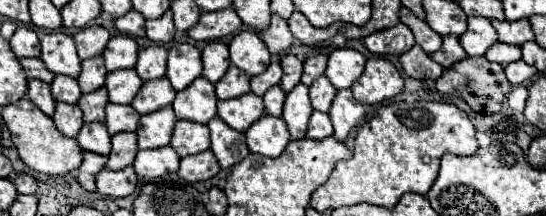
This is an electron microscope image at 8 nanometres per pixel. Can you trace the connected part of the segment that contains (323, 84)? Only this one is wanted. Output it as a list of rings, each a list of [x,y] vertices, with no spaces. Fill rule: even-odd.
[[[321,75],[313,81],[313,85],[309,87],[309,93],[311,93],[313,109],[327,113],[333,99],[335,99],[335,95],[337,95],[337,89],[331,85],[331,81],[325,75]]]

